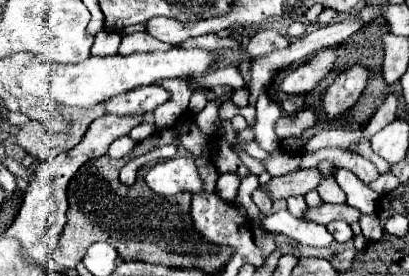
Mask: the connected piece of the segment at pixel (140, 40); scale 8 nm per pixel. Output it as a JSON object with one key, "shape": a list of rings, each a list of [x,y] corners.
{"shape":[[[130,33],[122,37],[120,55],[130,55],[130,53],[150,53],[150,51],[168,51],[170,45],[164,41],[154,39],[150,33]]]}

